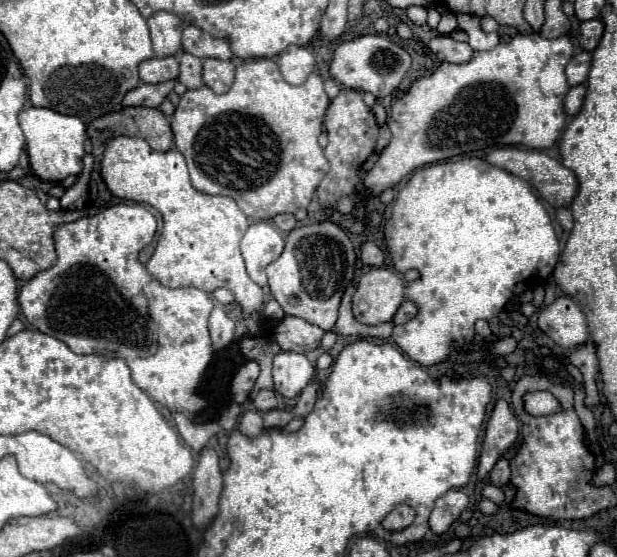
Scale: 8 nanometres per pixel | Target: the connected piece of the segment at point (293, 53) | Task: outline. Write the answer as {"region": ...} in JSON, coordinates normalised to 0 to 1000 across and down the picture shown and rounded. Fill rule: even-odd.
{"region":[[[488,83],[462,86],[452,97],[449,111],[452,111],[452,126],[455,126],[459,144],[468,151],[491,151],[511,118],[507,97]]]}

